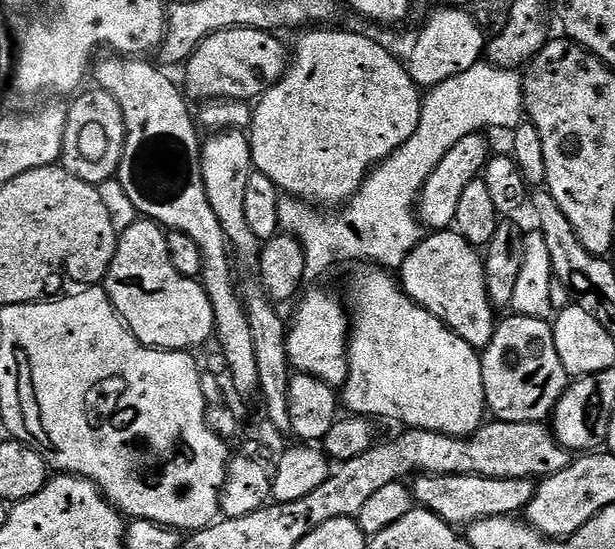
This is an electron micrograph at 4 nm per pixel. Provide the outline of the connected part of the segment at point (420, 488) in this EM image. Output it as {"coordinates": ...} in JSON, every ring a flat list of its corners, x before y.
{"coordinates":[[422,473,412,479,411,489,420,509,430,510,454,528,468,527,478,518,520,515,535,493,534,483,528,478,484,478,478,474]]}

